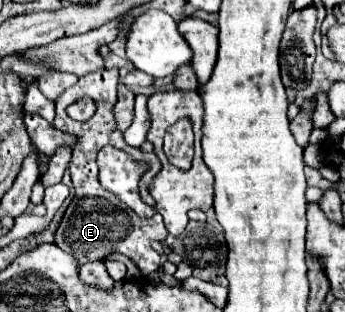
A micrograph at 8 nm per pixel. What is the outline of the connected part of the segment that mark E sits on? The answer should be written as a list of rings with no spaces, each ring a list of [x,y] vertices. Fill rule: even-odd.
[[[118,69],[94,71],[94,73],[80,77],[78,83],[68,87],[56,101],[54,127],[76,137],[76,143],[72,149],[72,161],[70,161],[70,175],[72,175],[72,183],[74,183],[76,193],[74,193],[74,199],[70,201],[68,209],[64,211],[60,225],[54,233],[54,245],[60,247],[62,251],[74,255],[74,259],[78,259],[78,265],[102,261],[110,253],[124,253],[126,257],[130,257],[136,263],[136,267],[144,275],[148,275],[150,271],[156,271],[160,265],[160,255],[152,249],[152,241],[162,241],[162,239],[166,239],[166,233],[168,233],[164,227],[162,215],[156,213],[152,219],[140,219],[128,205],[124,205],[120,199],[116,199],[106,189],[102,189],[98,183],[98,177],[96,177],[98,175],[96,153],[104,145],[118,147],[118,149],[126,151],[134,161],[148,165],[146,173],[140,179],[140,195],[148,205],[152,205],[152,207],[156,205],[148,193],[148,183],[160,171],[160,161],[154,153],[142,153],[138,147],[134,149],[124,143],[122,133],[116,129],[114,115],[112,115],[112,107],[116,103],[116,87],[118,87]],[[80,97],[94,97],[94,103],[96,103],[96,113],[84,123],[72,121],[70,115],[66,113],[66,107],[72,105],[74,101],[78,101]]]

